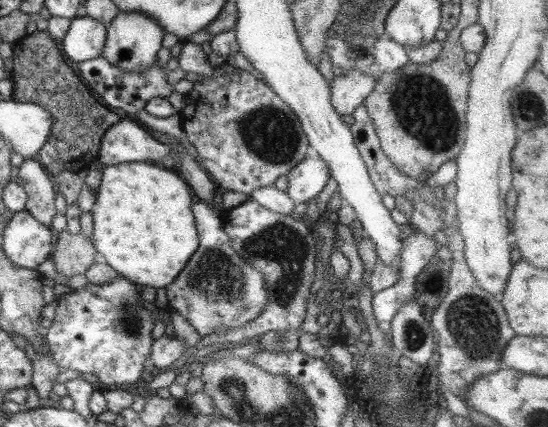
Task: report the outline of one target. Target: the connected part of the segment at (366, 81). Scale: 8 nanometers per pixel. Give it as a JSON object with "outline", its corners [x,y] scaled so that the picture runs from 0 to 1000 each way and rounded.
{"outline":[[[650,159],[631,169],[613,169],[602,192],[602,241],[619,272],[644,269],[662,246],[664,230],[681,211],[682,180],[664,176]]]}

